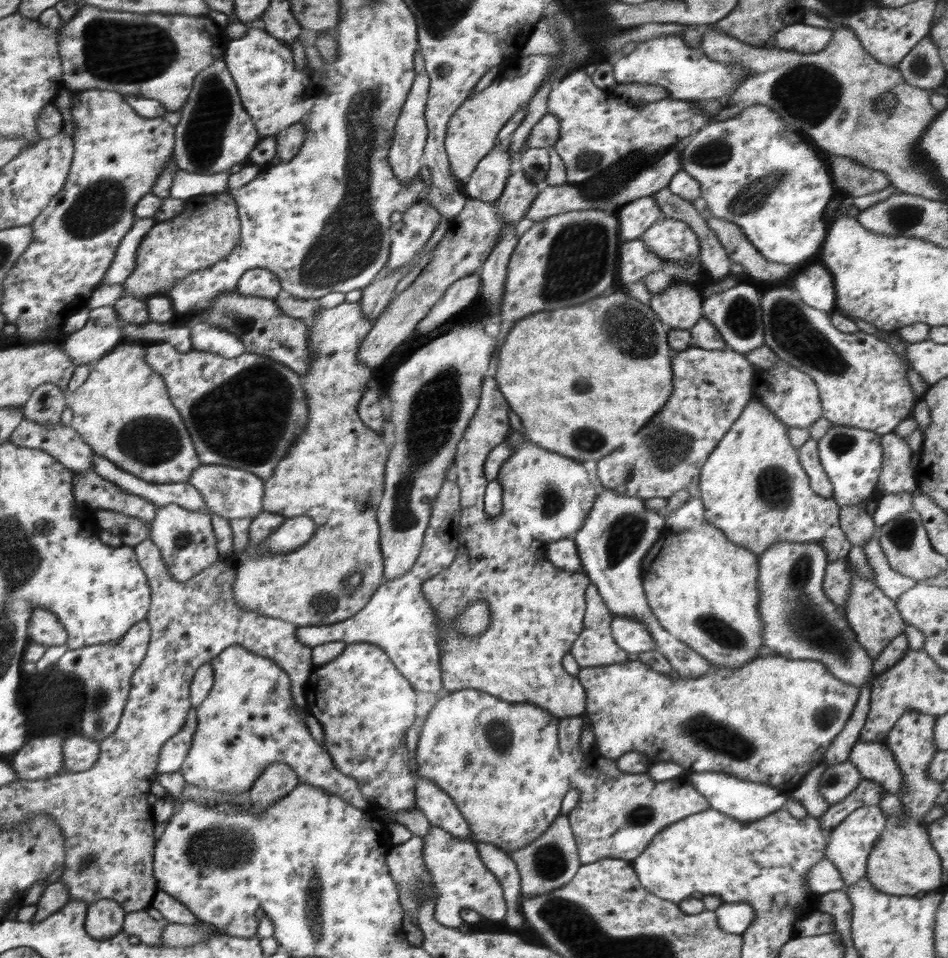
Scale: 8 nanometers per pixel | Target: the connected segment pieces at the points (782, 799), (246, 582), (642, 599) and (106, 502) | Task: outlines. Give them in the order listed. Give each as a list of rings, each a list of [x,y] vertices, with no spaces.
[[[699,772],[686,774],[688,782],[708,799],[714,810],[729,814],[739,821],[755,821],[781,808],[787,802],[788,795],[778,792],[776,788],[767,784],[745,781],[733,776],[726,776],[715,772]]]
[[[346,505],[343,510],[330,514],[328,523],[318,527],[306,544],[288,555],[276,555],[264,547],[265,538],[280,528],[280,524],[286,522],[286,517],[265,511],[258,514],[250,524],[248,548],[235,557],[237,575],[233,584],[233,597],[237,605],[254,614],[278,618],[300,627],[329,626],[351,618],[366,606],[372,594],[384,582],[384,557],[380,553],[380,527],[376,514],[377,510],[371,505]]]
[[[605,488],[584,521],[582,528],[573,538],[580,557],[581,568],[596,586],[597,591],[608,606],[610,616],[626,616],[642,622],[650,631],[655,646],[678,672],[679,678],[698,678],[712,670],[712,664],[701,654],[692,650],[685,642],[672,636],[665,626],[652,615],[643,589],[642,563],[648,550],[656,539],[666,531],[666,518],[663,514],[646,509],[646,499],[618,495],[616,491]]]
[[[93,470],[76,472],[74,480],[75,503],[78,508],[87,506],[90,510],[112,510],[126,514],[130,518],[138,518],[144,526],[151,528],[158,507],[154,503],[132,495],[128,491],[116,487]]]

